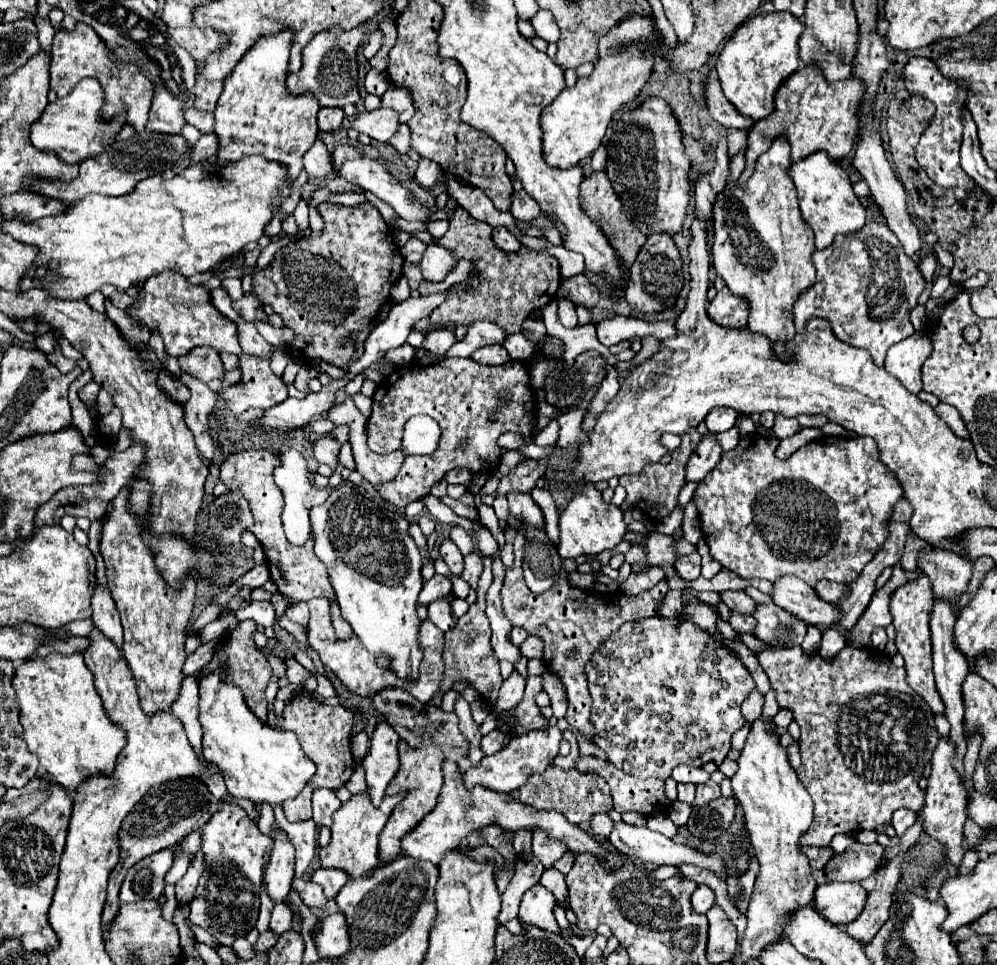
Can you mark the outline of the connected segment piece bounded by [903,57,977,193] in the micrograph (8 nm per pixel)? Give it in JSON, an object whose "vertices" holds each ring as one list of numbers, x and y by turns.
{"vertices":[[911,57,909,63,903,69,903,77,905,77,905,87,907,87,907,91,911,95,921,95,921,97,933,101,935,107,937,107,937,111,935,111,935,115,931,119,931,125,923,131,921,141,917,145,917,153,915,153,917,161,923,165,927,175,937,185,941,185,945,189,961,187,967,193,975,193,977,183,959,165,959,149,961,149,961,139,963,139,961,113,963,113,965,103,967,103,969,89,959,85,957,81,951,81,945,75,941,75,937,65,927,57]]}

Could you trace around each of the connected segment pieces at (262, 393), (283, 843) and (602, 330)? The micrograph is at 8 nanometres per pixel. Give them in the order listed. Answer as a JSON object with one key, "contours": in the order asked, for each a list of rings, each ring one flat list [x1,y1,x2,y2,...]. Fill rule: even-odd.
{"contours":[[[243,353,239,357,239,367,243,371,241,383,231,385,221,391,221,399,217,407,229,407,233,413,243,413,249,407,259,407,263,411,275,407,279,399,285,399,285,385,281,377,277,377,269,367,271,355,255,357]],[[285,835,275,837,271,861,265,873,265,891,273,901,283,901,291,889,295,867,295,847]],[[613,315,611,319,603,319,597,323,597,335,599,341,607,347,625,341,625,339,635,339,635,337,645,337,653,335,659,339,669,339,677,335,675,329,675,319,671,321,645,321,645,319,635,319,635,317,623,317,623,315]]]}

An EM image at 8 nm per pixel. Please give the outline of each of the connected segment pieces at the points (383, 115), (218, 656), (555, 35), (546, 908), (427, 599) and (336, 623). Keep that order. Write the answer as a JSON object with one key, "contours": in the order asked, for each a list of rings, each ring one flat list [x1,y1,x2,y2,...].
{"contours":[[[375,109,375,111,363,111,357,115,357,119,351,123,353,129,359,133,367,133,375,141,389,141,397,129,399,129,399,113,395,109]],[[247,619,247,621,241,621,233,631,225,633,225,645,217,649,217,653,213,655,213,659,201,669,201,673,209,673,209,671,221,671,225,681,235,685,235,687,241,687,243,691,243,697,249,705,249,709,253,711,255,717,259,717,261,721,267,721,267,701,265,701,265,687,271,679,271,665,267,663,267,657,265,653,255,645,253,641,253,633,257,631,257,623,253,619]],[[539,9,537,15,531,19,533,27,535,27,535,35,543,37,548,43,557,42,560,38,560,29,553,19,551,13]],[[533,885,521,899,519,921,523,925,535,925,561,937,561,929,555,921,553,909,555,909,555,897,543,885]],[[435,573,429,581,425,581,423,591,421,591,421,595,419,595,419,603,429,605,431,601,435,601,435,599,441,599,441,597,449,595,449,593,451,593,451,589,453,589,451,579,449,579,449,577,445,577,445,575,437,575,437,573]],[[337,603,331,605,331,617,333,617,333,627,335,627,337,637,339,637,339,639,347,639,347,637,353,633,353,629,351,629,351,625,341,617,341,611,339,611,339,605,337,605]]]}

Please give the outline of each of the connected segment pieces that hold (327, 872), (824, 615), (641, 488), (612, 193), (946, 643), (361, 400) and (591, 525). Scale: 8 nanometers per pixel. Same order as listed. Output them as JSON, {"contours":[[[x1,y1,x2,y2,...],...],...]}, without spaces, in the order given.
{"contours":[[[325,867,317,869,317,871,311,875,311,881,313,881,313,883,319,883,329,899,333,899,333,897,339,893,339,889,341,889,349,879,351,879,349,873,343,873,343,871,339,871,339,869,325,869]],[[781,577,781,581,775,583,771,597,775,605,793,617,799,617,807,625,833,627,841,619,841,609,821,599,815,589,805,581,799,581,799,577]],[[691,427,687,431,687,435,681,435,681,445,673,451,671,461,667,465,647,465,645,473,641,475,625,475,619,479,619,483,627,489,627,499,623,501,621,509,629,511,633,507,641,509,650,519,659,520,673,513,673,509,677,507,677,495,681,491,681,487,685,485,685,465,689,455,695,451,697,443,703,439,703,435,697,431,697,427]],[[593,171,589,177,585,177,585,181,581,183,581,201,583,201,583,209,593,217,593,221,599,223,603,233,607,233,611,245,615,245,615,249,619,249,619,255,625,259,627,269,629,269,633,265,639,249,647,241,647,235,635,227,635,221,627,213,623,213,623,201,619,197,619,193,613,189,613,183,607,177,607,171]],[[935,599,935,607,931,613,931,639,933,639,933,671,935,671,935,683,937,689,943,697,945,703,945,715,951,723,951,733,949,737,953,741,957,741,957,759,955,759,955,769,959,771,959,775,963,777,963,699,961,699,961,683,965,681,967,673,969,673,969,663,965,653,961,653,961,649,955,649,955,635,953,635,953,627,955,627,955,613,951,611,951,605,947,605,947,601,939,601]],[[357,393,357,395,353,395,353,401,355,401,355,405,359,407,359,411,361,411,365,417,371,417,371,405,373,405,373,399,371,399,371,397,365,397,365,395]],[[583,483,579,485,577,493,567,503,563,515,559,517,559,529,561,529,561,541,557,549,559,555,581,557,581,555,595,555,605,549,613,549,625,535,625,521,623,521,623,511,617,505,604,502,602,494,591,483]]]}

